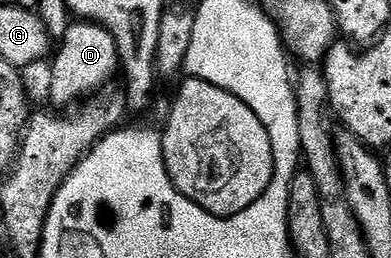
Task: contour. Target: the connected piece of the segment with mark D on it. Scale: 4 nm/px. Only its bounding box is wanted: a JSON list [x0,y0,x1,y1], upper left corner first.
[51,20,121,108]

